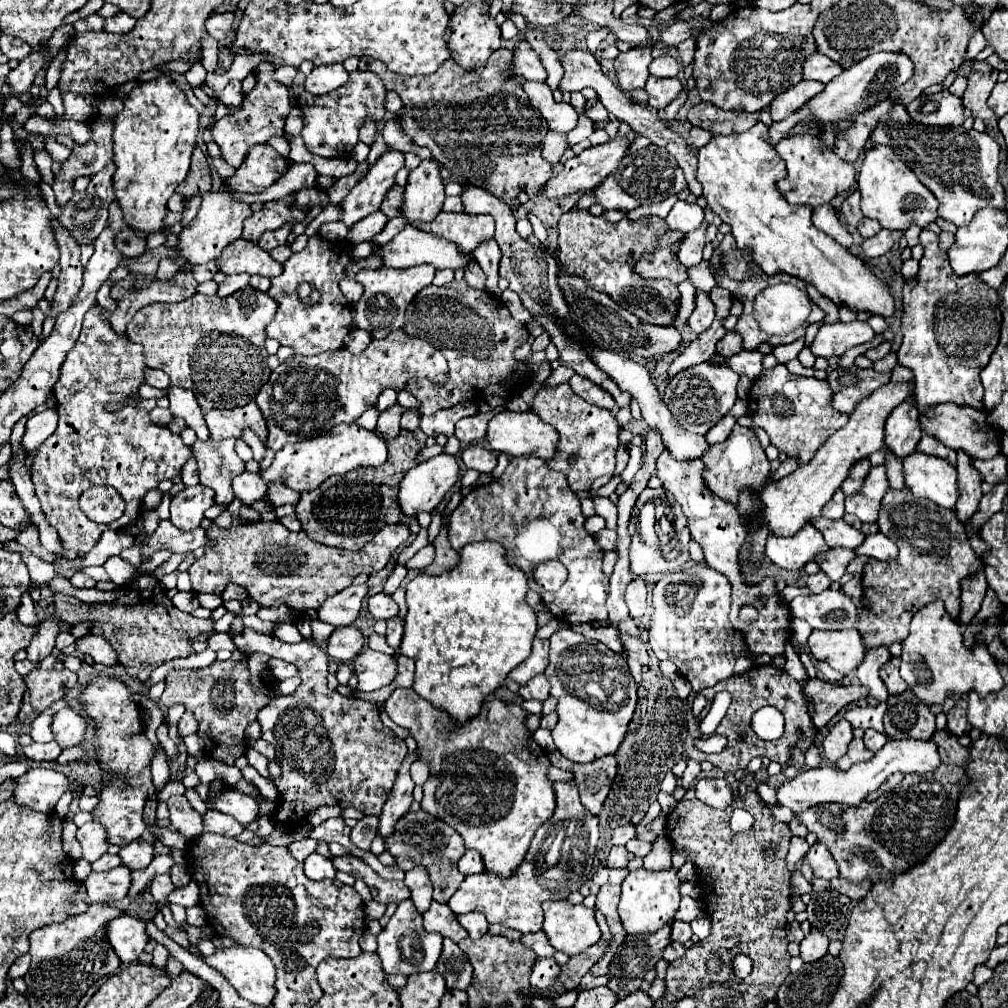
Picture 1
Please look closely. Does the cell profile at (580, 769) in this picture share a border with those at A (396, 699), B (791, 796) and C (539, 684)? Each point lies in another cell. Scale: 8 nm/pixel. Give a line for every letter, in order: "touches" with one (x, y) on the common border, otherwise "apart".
A: touches (548, 758)
B: apart
C: apart

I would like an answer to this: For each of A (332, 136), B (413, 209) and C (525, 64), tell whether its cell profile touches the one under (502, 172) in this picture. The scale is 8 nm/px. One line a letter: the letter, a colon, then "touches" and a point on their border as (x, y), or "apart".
A: touches (375, 75)
B: touches (437, 161)
C: touches (509, 69)

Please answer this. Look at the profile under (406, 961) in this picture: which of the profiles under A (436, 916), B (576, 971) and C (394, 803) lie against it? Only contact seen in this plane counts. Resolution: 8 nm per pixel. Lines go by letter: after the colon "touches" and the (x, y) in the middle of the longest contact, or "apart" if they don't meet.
A: touches (428, 930)
B: apart
C: apart

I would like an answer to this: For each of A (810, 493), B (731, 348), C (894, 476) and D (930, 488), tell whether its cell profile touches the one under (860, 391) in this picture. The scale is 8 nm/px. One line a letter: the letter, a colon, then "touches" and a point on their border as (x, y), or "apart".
A: touches (869, 396)
B: apart
C: apart
D: apart

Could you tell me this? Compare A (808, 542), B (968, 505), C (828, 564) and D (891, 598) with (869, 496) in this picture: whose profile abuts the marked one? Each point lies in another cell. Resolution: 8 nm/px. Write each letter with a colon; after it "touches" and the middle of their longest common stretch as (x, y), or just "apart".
A: apart
B: apart
C: apart
D: touches (881, 504)

